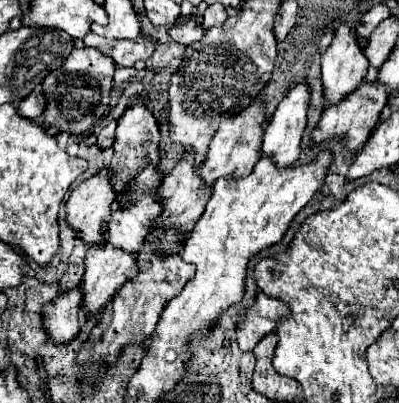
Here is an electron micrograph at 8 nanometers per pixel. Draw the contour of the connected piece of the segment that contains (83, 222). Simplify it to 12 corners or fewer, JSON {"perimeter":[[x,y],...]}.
{"perimeter":[[108,172],[80,184],[66,222],[86,244],[104,242],[114,204]]}

